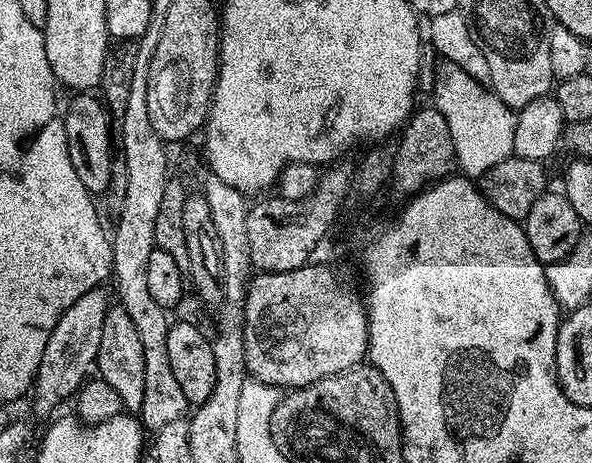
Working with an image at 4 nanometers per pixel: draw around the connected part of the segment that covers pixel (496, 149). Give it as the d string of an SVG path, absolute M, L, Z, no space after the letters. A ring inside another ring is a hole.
M441 60L439 64L434 75L433 106L446 119L459 172L469 179L479 179L490 167L513 156L517 116L495 93L467 75L456 63Z

